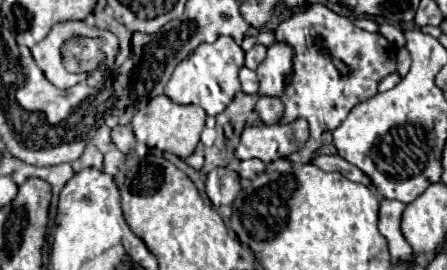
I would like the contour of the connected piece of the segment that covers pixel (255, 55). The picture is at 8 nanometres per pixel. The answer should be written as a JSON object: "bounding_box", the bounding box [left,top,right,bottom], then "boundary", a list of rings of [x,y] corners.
{"bounding_box":[246,44,266,70],"boundary":[[[256,44],[254,48],[250,48],[250,50],[246,52],[246,66],[248,66],[250,70],[256,70],[258,64],[264,60],[264,56],[266,56],[266,48],[264,48],[262,44]]]}

